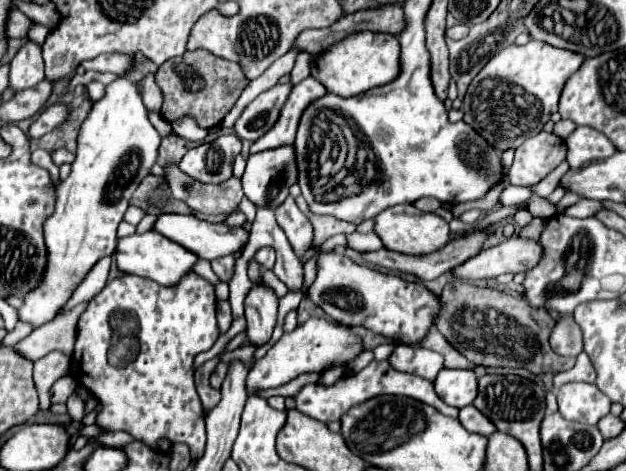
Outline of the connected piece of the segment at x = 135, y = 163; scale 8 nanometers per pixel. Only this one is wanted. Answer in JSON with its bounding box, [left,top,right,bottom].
[17,54,161,328]

